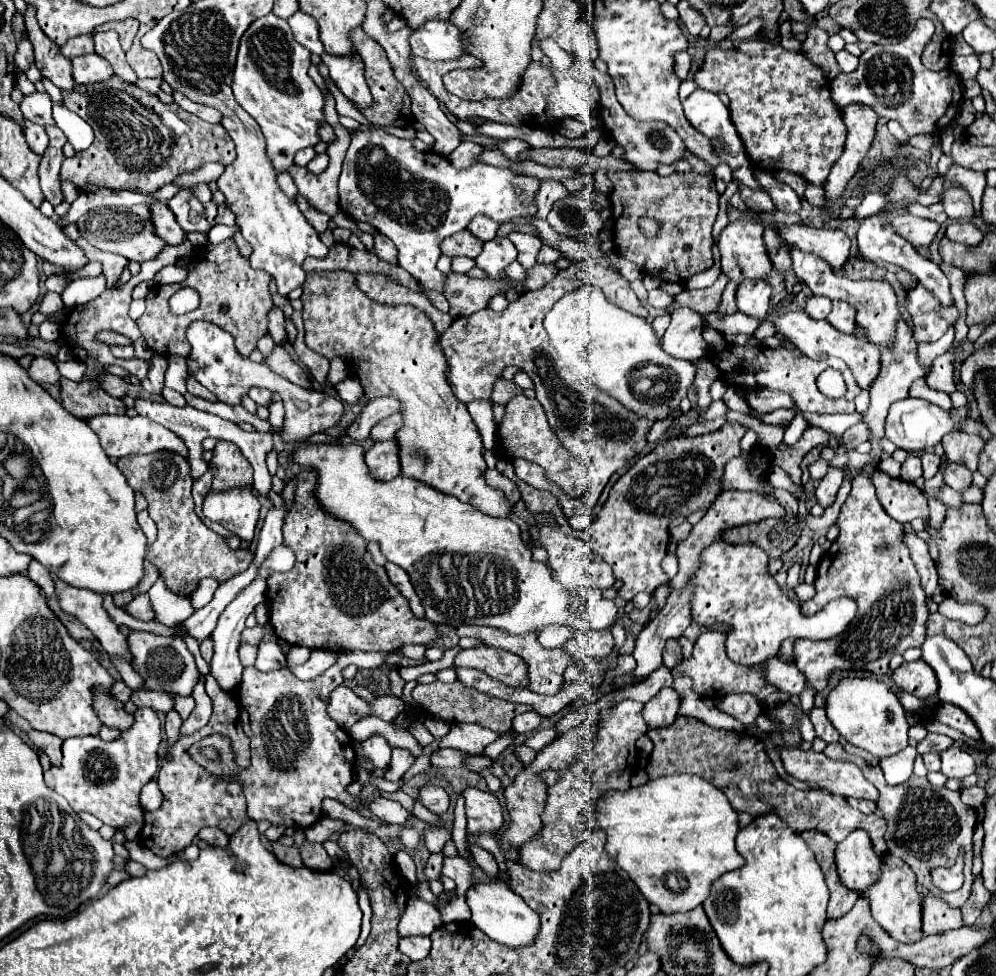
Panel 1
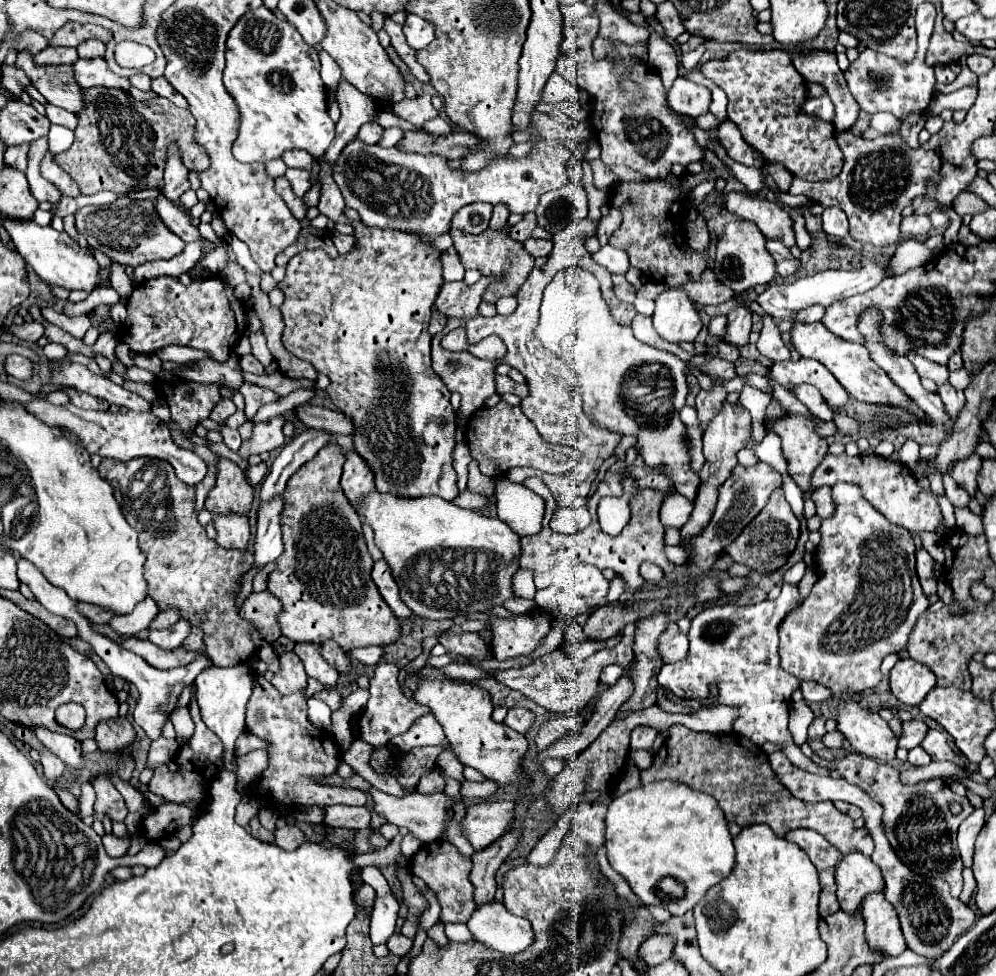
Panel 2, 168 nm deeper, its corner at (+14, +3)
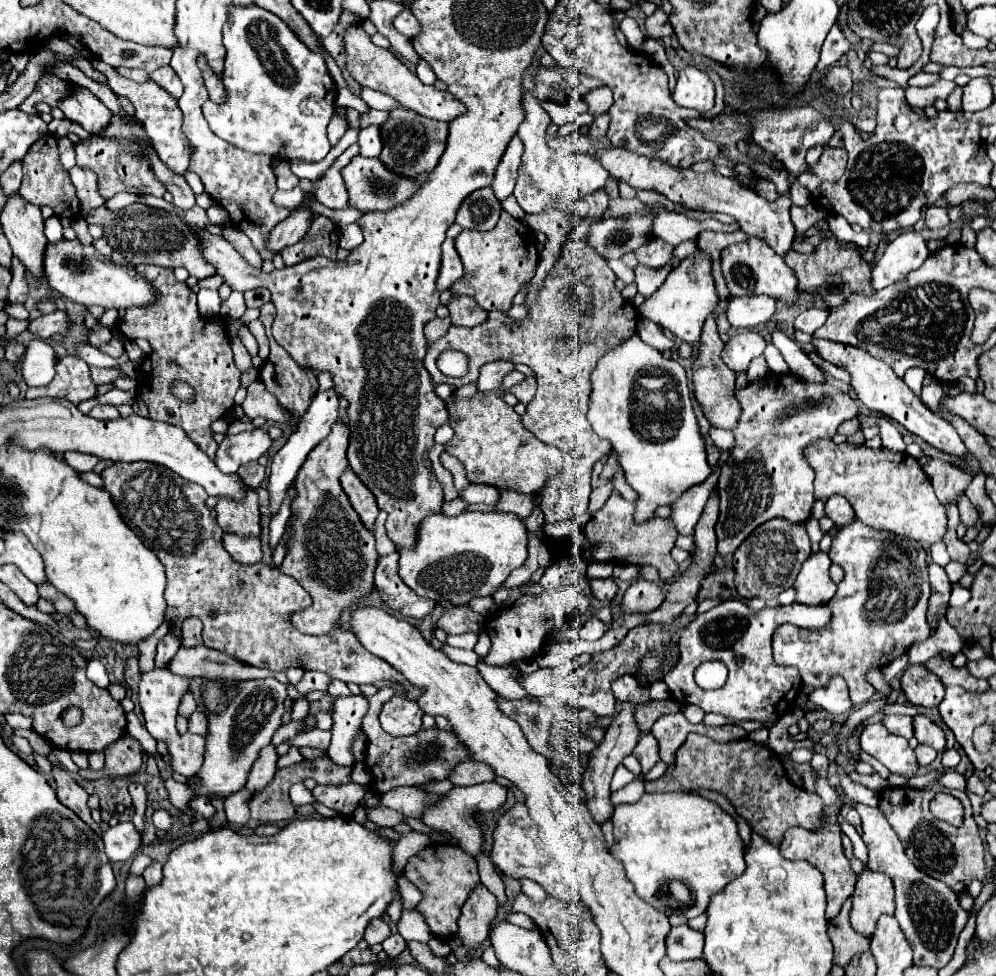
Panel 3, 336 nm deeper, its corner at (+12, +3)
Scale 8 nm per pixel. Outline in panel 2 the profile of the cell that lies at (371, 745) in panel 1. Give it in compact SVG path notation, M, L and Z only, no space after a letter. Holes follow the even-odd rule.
M380 662L376 666L374 676L370 678L370 700L366 704L366 710L362 712L360 720L358 720L358 736L372 744L372 746L384 746L388 740L392 740L398 734L404 734L414 720L418 720L420 716L428 714L430 708L416 704L414 700L408 700L404 696L404 692L398 686L398 666L396 664L388 664L388 662Z

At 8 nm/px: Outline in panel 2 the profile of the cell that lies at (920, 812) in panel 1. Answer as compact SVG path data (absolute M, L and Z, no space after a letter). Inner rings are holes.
M824 748L817 751L819 757L834 764L836 772L844 776L846 780L854 782L862 790L866 790L882 808L882 826L888 842L892 844L894 852L906 864L912 872L918 872L922 876L930 878L942 878L950 884L950 894L954 898L962 892L962 860L956 846L956 832L960 822L974 810L974 806L968 802L968 798L962 798L962 812L952 814L950 812L950 800L958 800L958 796L944 784L940 778L924 780L914 786L906 786L900 782L900 772L890 764L876 764L876 760L868 756L860 756L856 752L850 752L844 760L832 760L829 750Z

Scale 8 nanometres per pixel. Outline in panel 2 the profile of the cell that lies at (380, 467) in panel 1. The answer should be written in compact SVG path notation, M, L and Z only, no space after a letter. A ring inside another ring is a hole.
M356 450L346 452L344 474L342 474L342 490L352 504L356 504L364 494L374 490L374 472Z

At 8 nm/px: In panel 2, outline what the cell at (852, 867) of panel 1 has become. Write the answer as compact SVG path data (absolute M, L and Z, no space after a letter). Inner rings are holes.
M848 852L836 864L838 902L844 912L856 912L866 894L884 888L878 866L862 852Z

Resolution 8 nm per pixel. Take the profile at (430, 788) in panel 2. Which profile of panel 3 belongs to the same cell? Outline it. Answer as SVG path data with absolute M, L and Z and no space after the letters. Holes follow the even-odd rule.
M466 760L464 764L458 764L450 776L450 782L456 786L472 786L480 782L492 782L496 778L492 766L476 760Z

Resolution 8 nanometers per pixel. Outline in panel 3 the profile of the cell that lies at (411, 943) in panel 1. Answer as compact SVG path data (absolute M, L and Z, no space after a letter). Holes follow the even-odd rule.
M392 934L392 936L388 936L388 938L382 942L382 948L384 948L384 952L388 954L388 958L396 958L396 956L400 956L400 952L406 948L406 942L404 942L404 938L402 938L400 934Z

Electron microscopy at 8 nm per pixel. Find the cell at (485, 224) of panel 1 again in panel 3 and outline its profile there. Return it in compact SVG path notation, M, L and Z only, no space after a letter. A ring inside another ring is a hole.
M486 186L464 198L456 214L456 224L466 230L492 230L500 218L500 212L500 200L494 196L492 186Z

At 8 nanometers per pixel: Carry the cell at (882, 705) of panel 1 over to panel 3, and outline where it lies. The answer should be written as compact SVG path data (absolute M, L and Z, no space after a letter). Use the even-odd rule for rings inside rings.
M884 724L866 726L864 734L860 736L860 746L866 754L882 762L892 774L912 778L920 770L914 750L908 746L908 740L900 736L892 736L884 728Z

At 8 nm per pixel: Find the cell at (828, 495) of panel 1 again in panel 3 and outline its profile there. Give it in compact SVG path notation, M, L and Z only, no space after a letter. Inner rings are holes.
M832 496L826 502L826 516L832 518L832 522L836 526L846 526L850 522L854 522L856 512L854 508L848 504L848 500L844 500L844 496Z

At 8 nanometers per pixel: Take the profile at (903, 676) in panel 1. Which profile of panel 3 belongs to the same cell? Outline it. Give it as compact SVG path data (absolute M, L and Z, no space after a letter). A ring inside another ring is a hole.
M912 664L902 676L902 690L906 698L924 708L934 708L944 698L944 684L924 664Z

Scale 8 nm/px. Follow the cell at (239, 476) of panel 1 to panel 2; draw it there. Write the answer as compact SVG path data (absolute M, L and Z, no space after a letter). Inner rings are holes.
M222 456L218 458L216 484L206 496L206 510L210 514L248 514L252 504L252 486L246 482L246 476L238 464Z

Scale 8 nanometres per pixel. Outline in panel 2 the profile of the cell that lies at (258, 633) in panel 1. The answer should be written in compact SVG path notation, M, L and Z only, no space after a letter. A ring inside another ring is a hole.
M270 592L250 594L256 598L246 600L246 618L248 622L254 620L256 630L266 642L274 642L280 636L280 626L276 622L278 612L282 610L282 604L278 598L274 598Z

